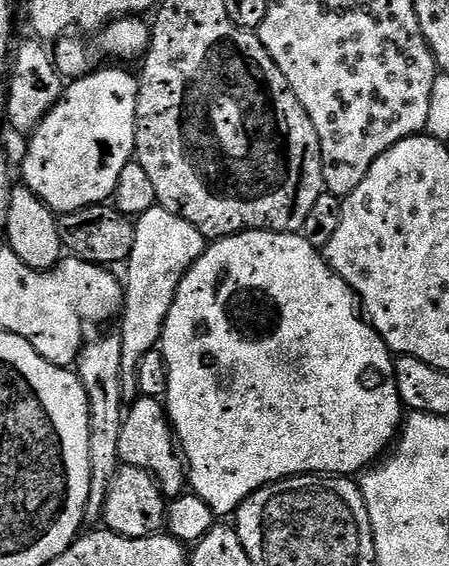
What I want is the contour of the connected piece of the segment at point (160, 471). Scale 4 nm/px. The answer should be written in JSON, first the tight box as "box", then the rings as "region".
{"box":[119,396,187,499],"region":[[[141,396],[128,407],[123,432],[119,432],[119,456],[126,466],[148,470],[161,485],[166,499],[179,498],[186,493],[187,467],[162,399]]]}

